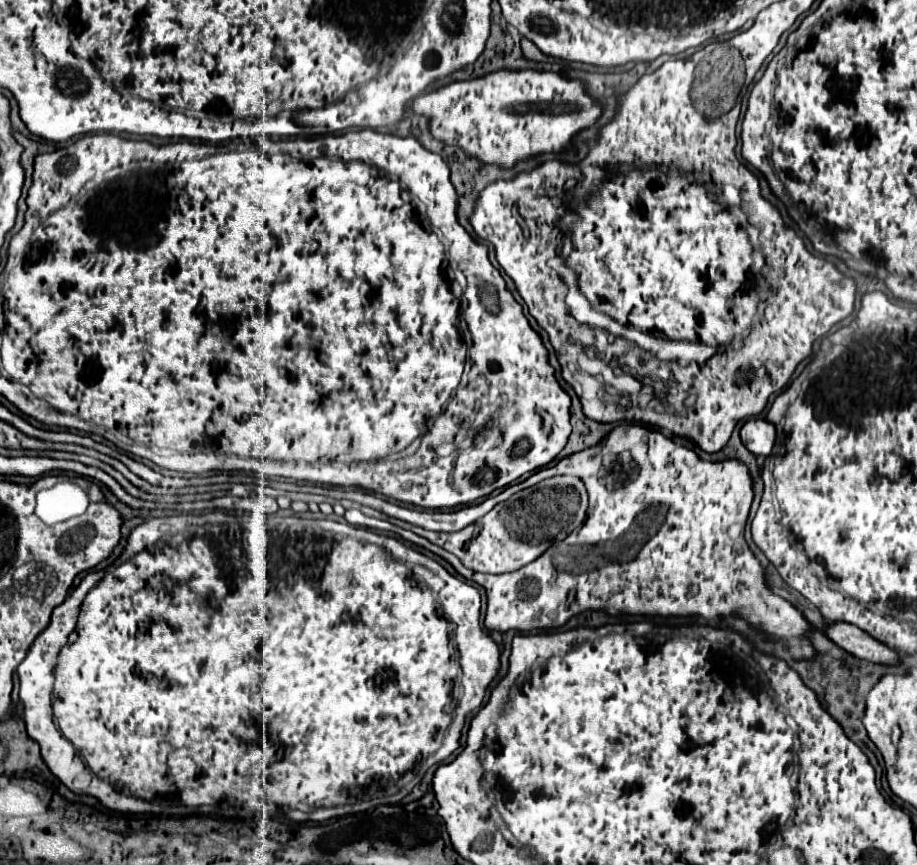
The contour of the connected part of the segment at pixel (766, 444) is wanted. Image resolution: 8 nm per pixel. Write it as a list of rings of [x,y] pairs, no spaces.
[[[748,419],[740,429],[740,439],[750,453],[766,457],[774,447],[776,431],[774,425],[766,419]]]

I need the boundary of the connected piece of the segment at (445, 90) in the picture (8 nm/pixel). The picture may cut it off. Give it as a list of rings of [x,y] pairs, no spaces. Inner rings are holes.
[[[500,69],[500,71],[494,71],[494,73],[488,73],[488,75],[484,75],[484,77],[478,77],[478,79],[470,79],[470,81],[454,81],[454,83],[448,83],[448,85],[444,85],[444,87],[440,87],[440,89],[434,89],[434,91],[430,91],[430,93],[424,93],[424,95],[420,95],[420,97],[416,97],[414,101],[412,101],[412,113],[416,113],[416,115],[422,115],[422,117],[426,117],[428,119],[428,129],[430,129],[430,135],[434,137],[434,139],[438,139],[438,141],[442,141],[442,143],[446,143],[446,145],[454,145],[454,147],[460,147],[460,149],[464,149],[470,157],[476,157],[478,161],[482,161],[482,163],[486,163],[486,165],[498,165],[500,169],[512,169],[518,161],[524,161],[524,159],[530,159],[530,157],[536,157],[536,155],[540,155],[540,153],[560,153],[560,151],[566,151],[566,149],[572,149],[572,151],[576,151],[574,147],[572,147],[572,139],[574,139],[574,135],[576,133],[580,133],[582,129],[586,129],[586,127],[592,127],[592,125],[596,125],[596,121],[600,119],[600,115],[602,115],[602,105],[598,105],[598,101],[594,101],[588,93],[586,93],[586,81],[582,81],[582,79],[568,79],[568,77],[564,77],[564,75],[560,75],[560,73],[554,73],[554,71],[532,71],[532,69],[524,69],[524,71],[514,71],[514,69]]]

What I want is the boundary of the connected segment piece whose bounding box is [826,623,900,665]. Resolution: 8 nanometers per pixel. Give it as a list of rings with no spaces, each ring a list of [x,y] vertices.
[[[830,623],[826,629],[826,637],[832,637],[838,647],[856,655],[858,659],[874,661],[880,665],[898,665],[900,657],[894,649],[886,647],[882,641],[870,637],[862,629],[848,623]]]

